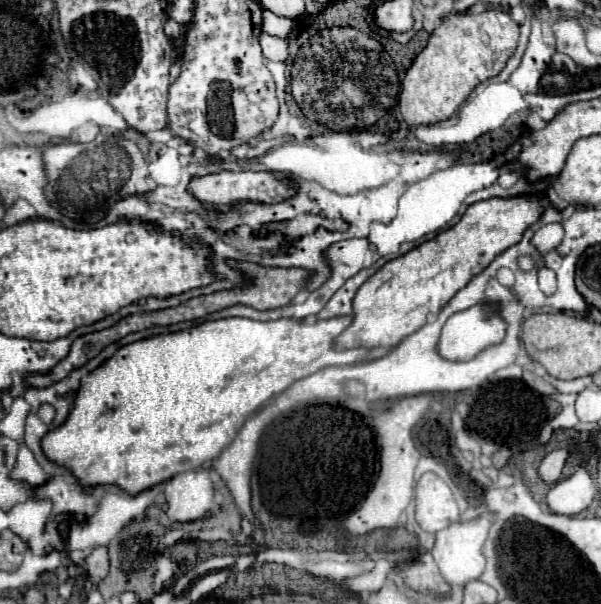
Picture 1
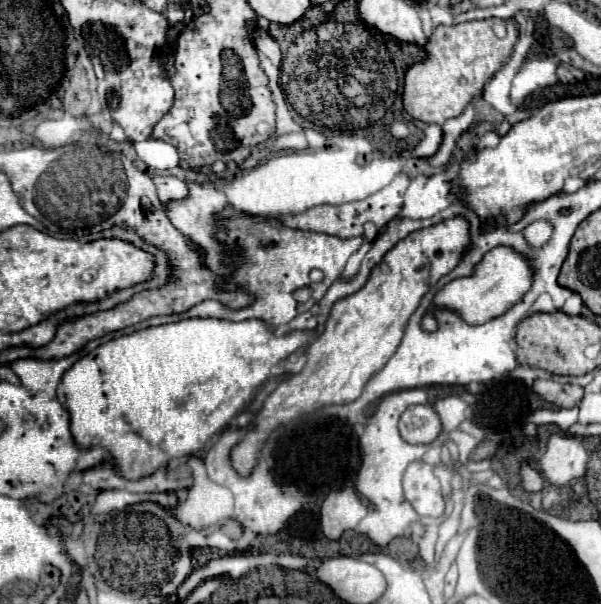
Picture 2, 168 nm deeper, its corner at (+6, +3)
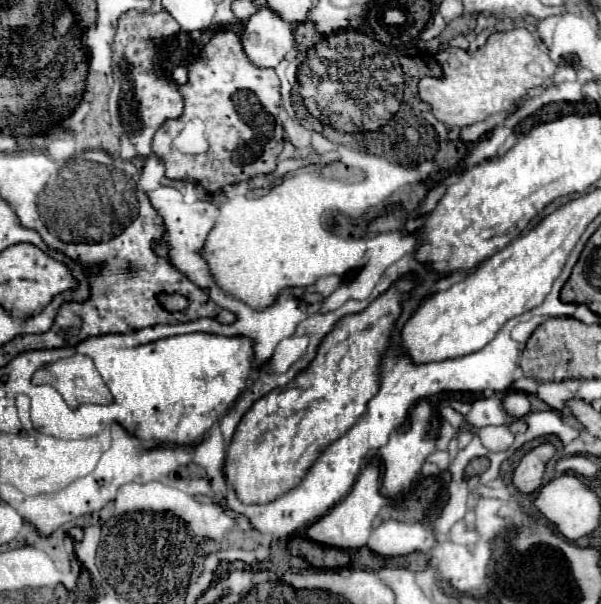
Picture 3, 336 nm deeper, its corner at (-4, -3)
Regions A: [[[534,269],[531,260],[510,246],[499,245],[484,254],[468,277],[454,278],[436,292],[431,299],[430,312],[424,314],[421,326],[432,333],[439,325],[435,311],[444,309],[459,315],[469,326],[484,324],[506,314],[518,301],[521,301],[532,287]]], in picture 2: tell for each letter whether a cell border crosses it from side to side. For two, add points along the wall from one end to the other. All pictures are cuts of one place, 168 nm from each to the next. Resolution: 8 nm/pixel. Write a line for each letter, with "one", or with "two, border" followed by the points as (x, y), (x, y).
A: one

